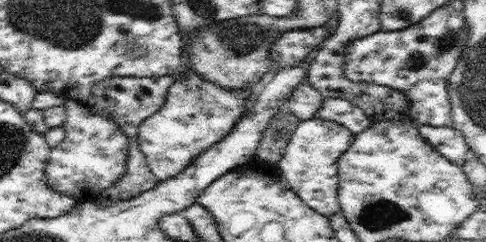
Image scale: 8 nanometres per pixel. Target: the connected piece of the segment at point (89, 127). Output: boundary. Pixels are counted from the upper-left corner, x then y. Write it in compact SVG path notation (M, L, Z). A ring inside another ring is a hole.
M65 98L62 106L66 110L66 119L63 123L65 129L64 139L54 147L51 147L50 157L47 160L47 183L56 191L69 195L81 202L94 202L104 189L110 189L126 173L129 155L129 141L125 133L113 120L111 115L98 115L85 101Z

